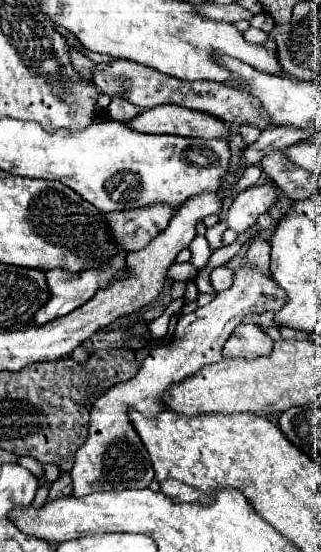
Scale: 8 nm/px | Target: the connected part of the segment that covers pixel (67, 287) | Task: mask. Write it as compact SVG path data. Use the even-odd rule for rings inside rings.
M119 254L105 266L103 270L85 270L81 274L73 274L67 270L49 270L47 282L51 290L51 300L41 308L35 316L35 324L43 326L69 312L83 306L87 300L95 296L99 288L105 288L113 278L117 278L119 270L125 268L125 254Z

